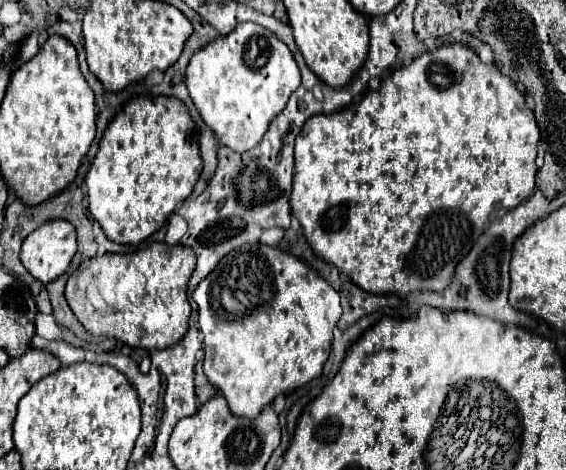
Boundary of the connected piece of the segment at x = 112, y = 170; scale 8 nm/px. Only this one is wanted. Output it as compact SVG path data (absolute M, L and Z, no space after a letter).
M165 95L135 97L109 123L85 183L89 213L95 217L95 221L101 225L101 229L111 241L123 245L139 245L143 239L161 229L167 217L175 211L175 207L191 195L203 167L197 139L199 131L193 119L189 117L187 107L179 99Z

